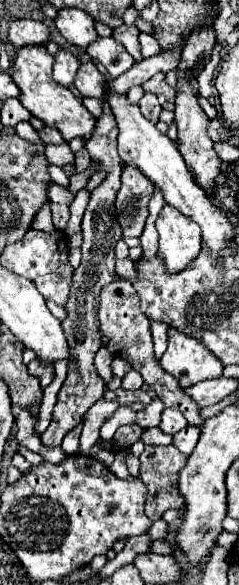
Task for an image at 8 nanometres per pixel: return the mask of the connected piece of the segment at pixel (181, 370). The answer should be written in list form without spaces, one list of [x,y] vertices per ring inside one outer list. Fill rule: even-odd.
[[[169,328],[169,346],[159,364],[177,378],[181,388],[189,388],[201,380],[221,378],[223,374],[223,364],[209,350],[195,338],[173,328]]]

